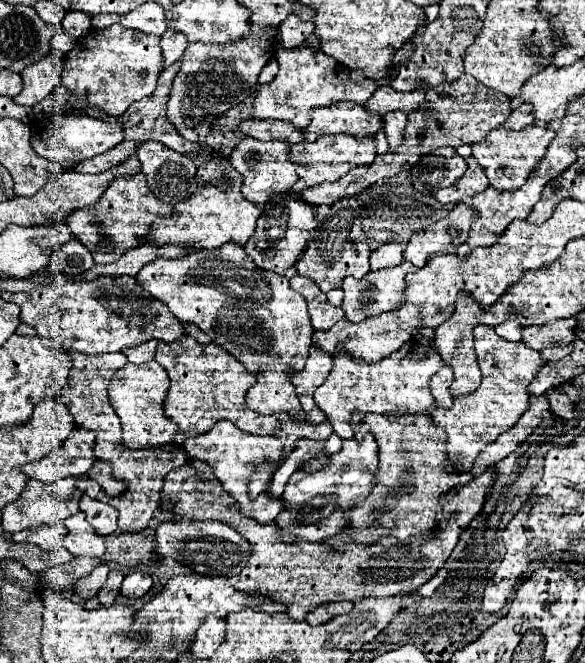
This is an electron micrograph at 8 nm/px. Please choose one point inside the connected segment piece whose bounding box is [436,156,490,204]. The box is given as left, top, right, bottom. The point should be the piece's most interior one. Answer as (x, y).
(474, 181)

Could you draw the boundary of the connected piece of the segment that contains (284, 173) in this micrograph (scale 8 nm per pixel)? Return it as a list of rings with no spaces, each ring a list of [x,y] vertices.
[[[244,138],[244,140],[234,148],[234,152],[230,154],[230,162],[232,162],[232,166],[244,176],[242,194],[244,194],[250,202],[254,202],[254,204],[264,204],[264,202],[268,202],[274,194],[288,192],[288,190],[298,182],[294,164],[288,160],[288,148],[290,148],[290,144],[288,144],[288,142],[282,142],[282,140],[262,142],[262,140],[256,140],[256,138]]]

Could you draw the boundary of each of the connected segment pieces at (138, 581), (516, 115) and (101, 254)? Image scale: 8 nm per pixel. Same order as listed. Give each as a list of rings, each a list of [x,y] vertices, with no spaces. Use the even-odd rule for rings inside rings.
[[[130,572],[120,588],[120,594],[124,598],[142,598],[152,588],[152,576],[146,572]]]
[[[522,104],[518,106],[512,116],[506,120],[506,126],[512,130],[524,130],[526,126],[534,126],[534,116],[532,116],[532,106],[530,104]]]
[[[136,174],[134,178],[114,178],[102,198],[90,206],[72,212],[66,218],[68,228],[74,238],[86,246],[96,264],[110,264],[120,260],[130,248],[146,244],[146,236],[150,236],[154,218],[174,216],[174,206],[160,202],[148,188],[144,174]]]

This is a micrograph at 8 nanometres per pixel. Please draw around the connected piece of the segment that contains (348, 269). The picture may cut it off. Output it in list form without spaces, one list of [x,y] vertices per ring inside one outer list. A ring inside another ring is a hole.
[[[354,196],[350,200],[340,200],[330,208],[330,214],[320,222],[320,226],[314,230],[314,236],[310,238],[304,256],[298,260],[296,270],[302,276],[312,278],[322,292],[328,292],[332,288],[342,288],[342,280],[346,276],[364,278],[370,272],[368,256],[372,248],[366,242],[366,234],[362,230],[362,208],[368,204],[368,196]]]

